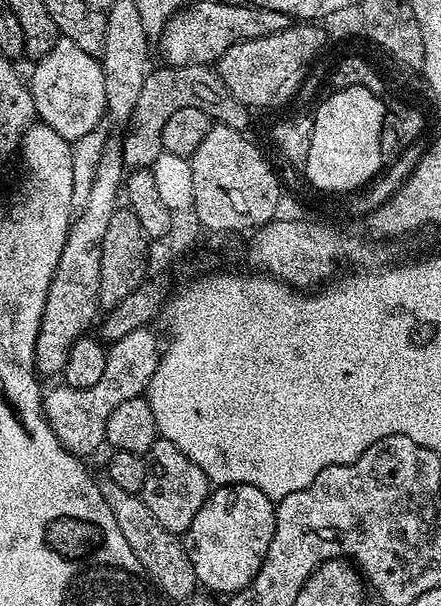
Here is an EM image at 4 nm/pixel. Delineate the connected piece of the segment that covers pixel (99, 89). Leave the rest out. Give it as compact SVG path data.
M59 36L50 53L46 53L35 62L31 77L28 77L29 91L35 103L36 114L41 122L44 122L56 133L68 142L73 143L78 138L86 135L100 125L107 114L105 97L105 79L99 60L78 48L74 41Z

